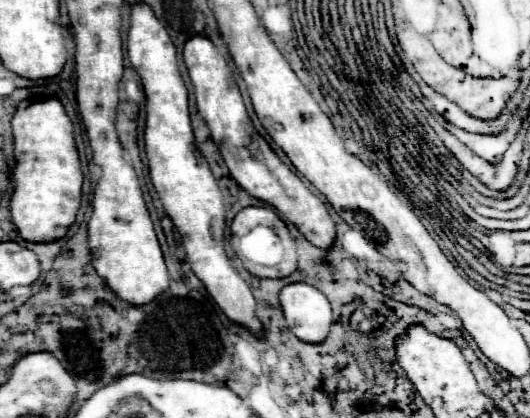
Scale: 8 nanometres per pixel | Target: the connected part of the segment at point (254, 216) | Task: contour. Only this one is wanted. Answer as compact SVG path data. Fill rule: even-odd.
M246 207L246 209L242 209L242 211L234 217L230 231L232 231L232 235L242 237L242 235L246 235L250 229L254 229L256 225L266 225L266 227L274 229L278 235L288 237L286 223L284 223L272 209L266 209L266 207Z

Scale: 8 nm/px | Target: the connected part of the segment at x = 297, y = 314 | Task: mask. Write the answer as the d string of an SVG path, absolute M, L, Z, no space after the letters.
M292 283L280 291L280 305L288 329L306 343L322 343L328 337L332 309L328 299L312 285Z

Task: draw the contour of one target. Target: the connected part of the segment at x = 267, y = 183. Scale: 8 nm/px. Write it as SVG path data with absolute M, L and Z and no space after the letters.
M194 35L184 43L184 63L188 69L188 75L194 83L196 103L202 119L212 135L212 141L220 147L220 153L224 157L224 163L232 175L232 179L252 197L270 203L276 207L290 223L298 227L298 231L316 247L328 249L334 245L336 237L336 225L332 217L326 211L326 205L278 159L276 167L270 169L266 163L254 159L254 155L248 149L250 135L246 129L252 127L252 121L246 113L242 95L238 91L238 85L232 77L232 71L228 69L226 59L220 55L220 51L214 47L214 43L204 35Z

